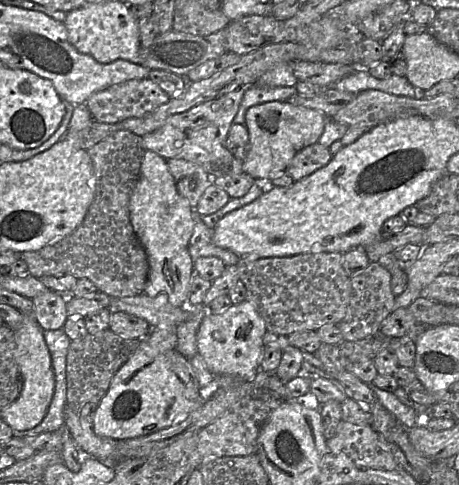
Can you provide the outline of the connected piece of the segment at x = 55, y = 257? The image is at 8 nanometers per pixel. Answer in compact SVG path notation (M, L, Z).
M118 130L110 134L109 136L107 136L105 139L98 142L94 146L92 146L90 149L87 150L87 152L92 161L95 173L95 197L83 222L72 233L65 236L61 240L48 244L37 251L26 251L22 254L22 258L27 264L30 276L34 276L35 278L41 278L45 274L56 274L60 272L65 272L75 276L77 279L80 278L89 279L96 285L98 291L103 292L109 295L110 297L129 297L142 294L144 292L148 280L149 264L146 252L142 247L142 245L140 244L130 221L129 200L131 193L139 179L143 156L144 153L146 152L146 149L143 146L143 137L136 135L128 130Z

